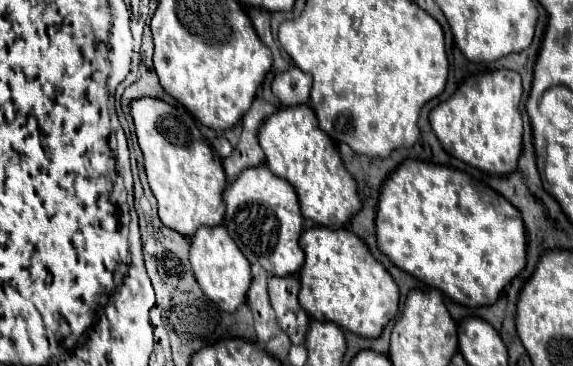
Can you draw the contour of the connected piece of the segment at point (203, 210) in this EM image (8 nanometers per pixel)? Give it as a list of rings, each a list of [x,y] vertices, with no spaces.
[[[142,98],[132,102],[132,118],[144,154],[148,184],[158,200],[158,216],[162,224],[184,236],[194,236],[200,226],[220,224],[226,212],[222,196],[226,174],[222,166],[212,166],[212,148],[200,134],[190,112],[162,100]]]

